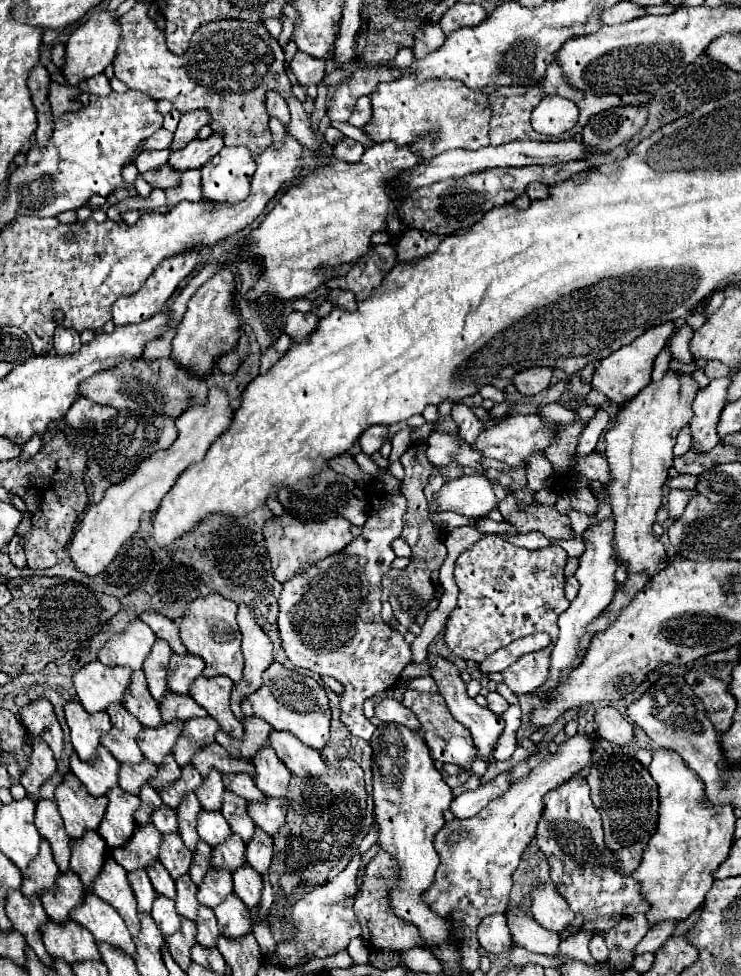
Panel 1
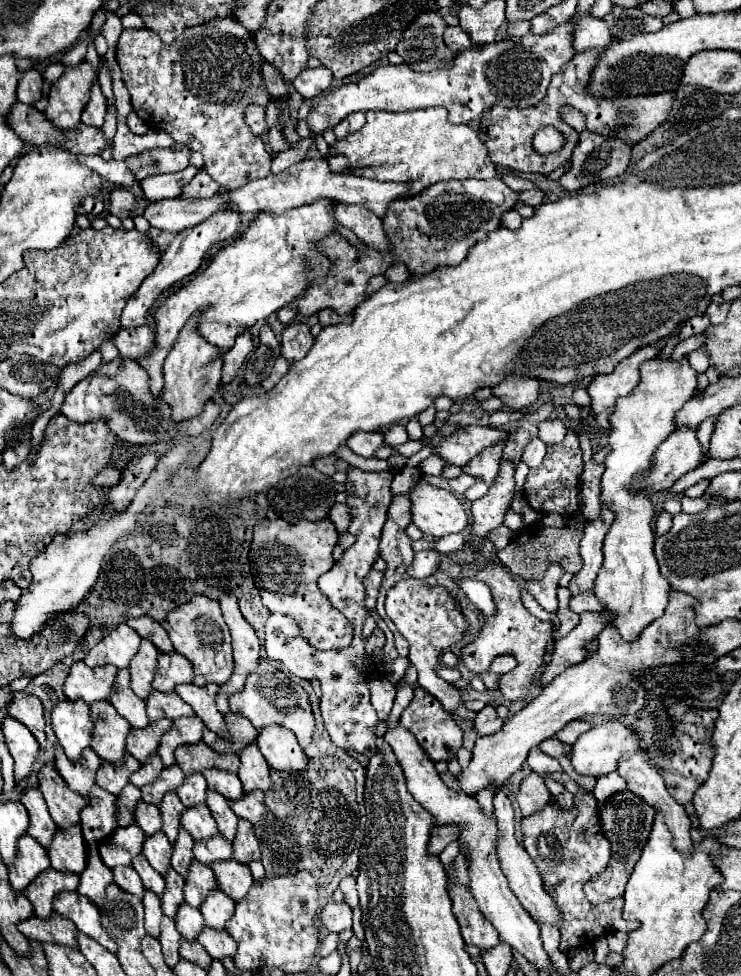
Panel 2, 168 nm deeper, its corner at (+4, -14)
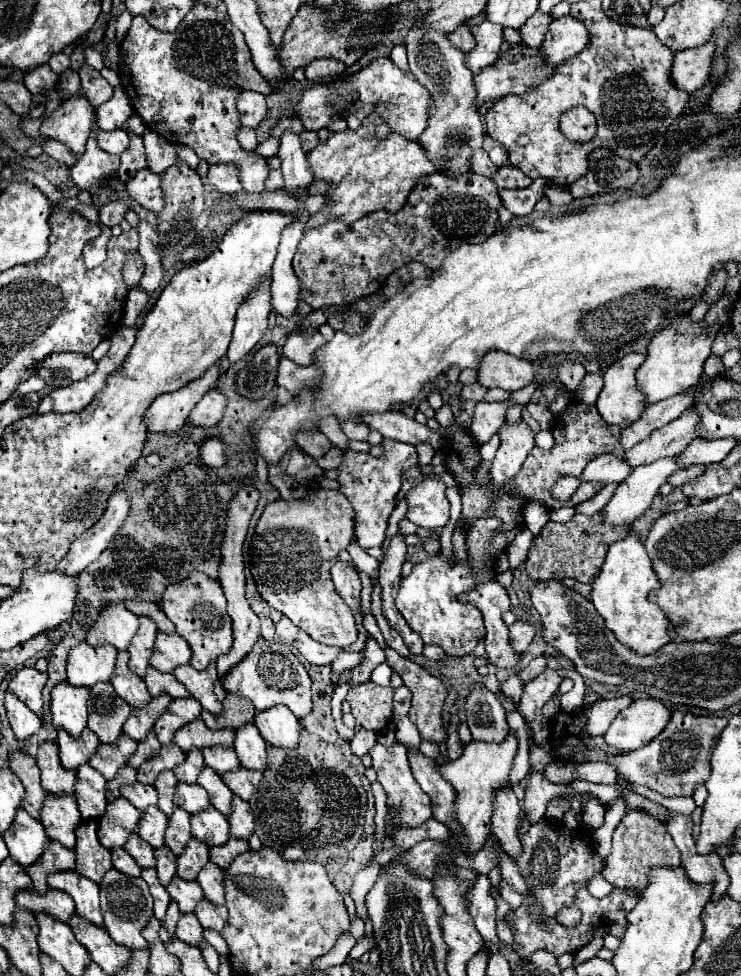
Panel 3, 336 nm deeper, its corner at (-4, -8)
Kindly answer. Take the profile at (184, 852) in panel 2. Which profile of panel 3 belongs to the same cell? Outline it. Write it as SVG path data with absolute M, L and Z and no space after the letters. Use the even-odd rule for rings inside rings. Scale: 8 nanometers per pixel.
M174 806L174 812L168 818L168 828L166 828L166 834L164 834L164 844L174 854L180 854L190 838L192 838L190 814L186 810L180 810L178 806Z

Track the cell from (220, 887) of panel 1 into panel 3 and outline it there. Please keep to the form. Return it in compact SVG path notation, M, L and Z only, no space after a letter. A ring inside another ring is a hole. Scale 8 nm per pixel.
M190 838L186 848L182 850L182 854L176 856L178 876L184 880L196 880L200 866L204 866L208 860L210 860L208 846L204 842L198 842L196 838Z

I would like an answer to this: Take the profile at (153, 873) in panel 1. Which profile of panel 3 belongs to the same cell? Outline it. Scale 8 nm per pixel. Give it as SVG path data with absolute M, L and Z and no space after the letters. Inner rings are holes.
M138 834L128 836L128 840L124 844L124 850L138 862L138 866L142 866L142 868L154 868L156 866L152 846L148 842L144 842Z

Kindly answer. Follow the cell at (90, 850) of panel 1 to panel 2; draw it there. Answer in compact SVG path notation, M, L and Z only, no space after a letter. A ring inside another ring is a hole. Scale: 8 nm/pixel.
M80 826L70 828L68 832L58 830L56 838L52 840L52 848L48 850L48 856L54 870L82 874L88 860L88 848Z

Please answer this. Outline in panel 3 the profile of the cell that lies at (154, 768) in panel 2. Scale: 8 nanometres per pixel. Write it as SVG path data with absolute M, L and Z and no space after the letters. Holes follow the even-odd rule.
M150 732L144 740L140 740L140 742L138 742L136 752L128 758L128 766L138 768L142 762L146 762L148 758L156 756L156 754L158 754L158 750L160 750L160 742L158 742L156 734L154 734L154 732Z

